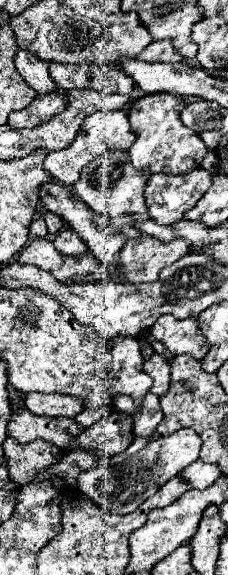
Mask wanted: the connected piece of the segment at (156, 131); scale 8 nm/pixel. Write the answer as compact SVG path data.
M164 92L144 94L144 96L136 98L136 102L132 104L132 108L128 112L130 128L136 134L136 142L128 150L130 164L134 168L138 168L140 172L146 172L148 176L180 174L180 172L190 172L192 168L196 168L202 162L202 158L208 150L206 150L206 144L202 142L202 138L180 122L180 112L184 106L186 106L184 98L164 94Z

